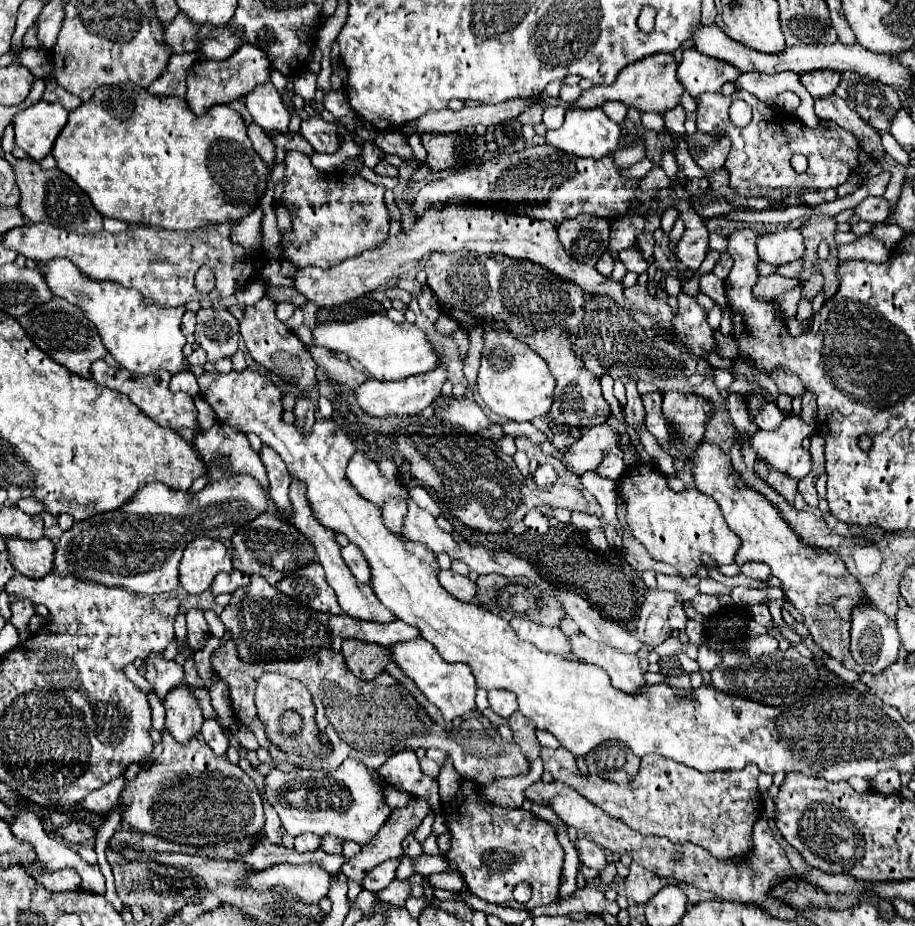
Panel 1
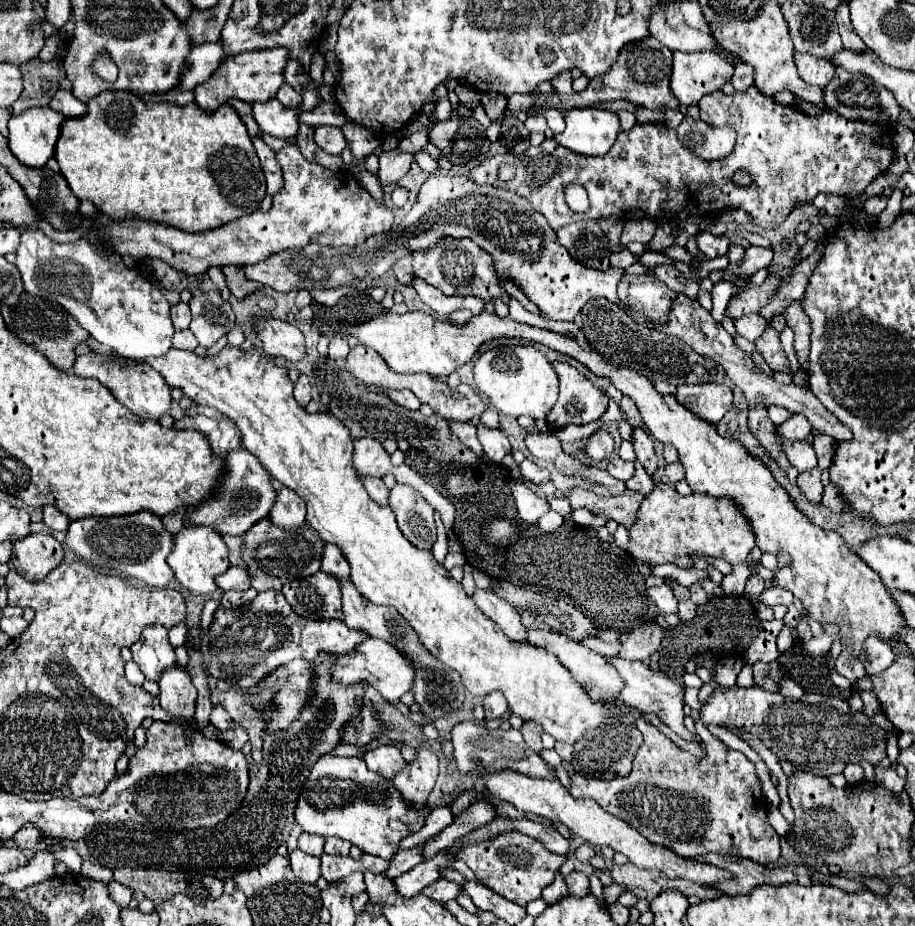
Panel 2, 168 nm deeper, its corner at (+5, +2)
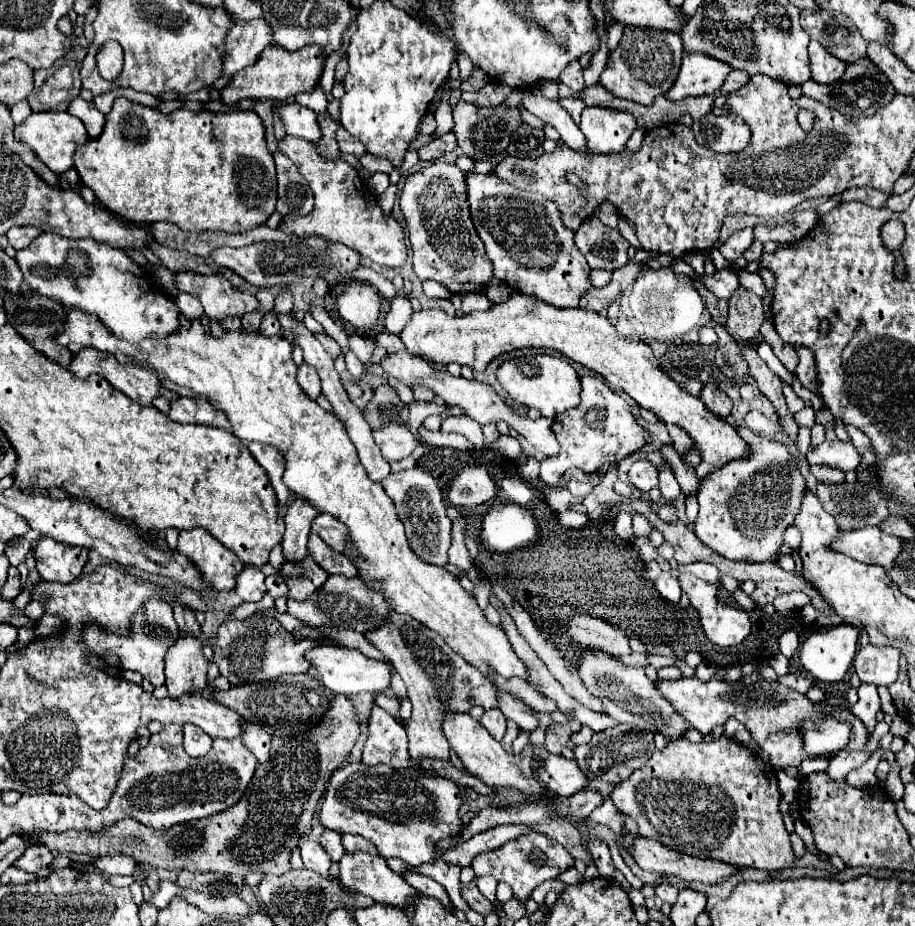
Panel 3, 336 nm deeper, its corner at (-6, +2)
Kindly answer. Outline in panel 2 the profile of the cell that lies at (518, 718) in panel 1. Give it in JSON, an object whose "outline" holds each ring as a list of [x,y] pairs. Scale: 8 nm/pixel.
{"outline":[[[525,721],[523,727],[521,727],[521,733],[523,733],[525,743],[527,743],[535,753],[539,753],[539,751],[543,749],[543,747],[541,747],[541,733],[543,733],[541,725],[537,725],[537,723],[533,723],[533,721]]]}

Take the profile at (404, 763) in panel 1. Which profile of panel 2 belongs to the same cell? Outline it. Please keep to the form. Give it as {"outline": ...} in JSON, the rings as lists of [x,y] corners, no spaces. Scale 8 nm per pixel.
{"outline":[[[379,745],[363,755],[365,763],[369,769],[375,773],[381,773],[385,779],[393,779],[405,765],[407,761],[401,757],[401,751],[393,745]]]}

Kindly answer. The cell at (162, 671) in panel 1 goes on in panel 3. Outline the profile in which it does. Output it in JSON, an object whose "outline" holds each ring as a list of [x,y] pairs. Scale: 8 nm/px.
{"outline":[[[160,599],[146,601],[144,609],[132,615],[132,625],[128,635],[116,635],[112,631],[100,629],[100,625],[96,625],[94,621],[88,621],[88,625],[84,625],[82,629],[82,641],[88,647],[88,651],[100,657],[106,665],[116,665],[120,669],[130,669],[140,673],[154,687],[164,685],[164,655],[178,641],[178,637],[180,629],[174,621],[172,607]]]}

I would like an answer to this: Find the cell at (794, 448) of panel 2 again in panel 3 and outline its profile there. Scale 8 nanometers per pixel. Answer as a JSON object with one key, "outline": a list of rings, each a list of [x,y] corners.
{"outline":[[[826,439],[820,447],[810,449],[806,455],[808,455],[810,465],[822,465],[824,463],[824,465],[838,467],[842,471],[856,469],[862,461],[856,447],[850,441],[844,443],[840,439]]]}

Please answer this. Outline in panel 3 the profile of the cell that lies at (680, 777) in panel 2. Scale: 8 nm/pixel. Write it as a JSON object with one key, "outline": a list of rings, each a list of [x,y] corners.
{"outline":[[[728,737],[710,743],[690,743],[686,739],[666,743],[664,751],[654,751],[646,765],[636,769],[614,789],[614,805],[638,823],[638,833],[692,857],[718,859],[736,867],[780,871],[794,865],[790,837],[780,813],[780,789],[776,773],[752,749]]]}

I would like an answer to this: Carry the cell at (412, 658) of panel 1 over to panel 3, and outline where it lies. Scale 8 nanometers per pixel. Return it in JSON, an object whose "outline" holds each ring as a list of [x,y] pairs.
{"outline":[[[320,645],[304,653],[304,659],[310,661],[310,669],[316,671],[316,679],[326,685],[330,691],[340,695],[354,695],[362,691],[386,691],[390,687],[390,667],[384,661],[370,659],[356,649],[336,647],[336,645]]]}

